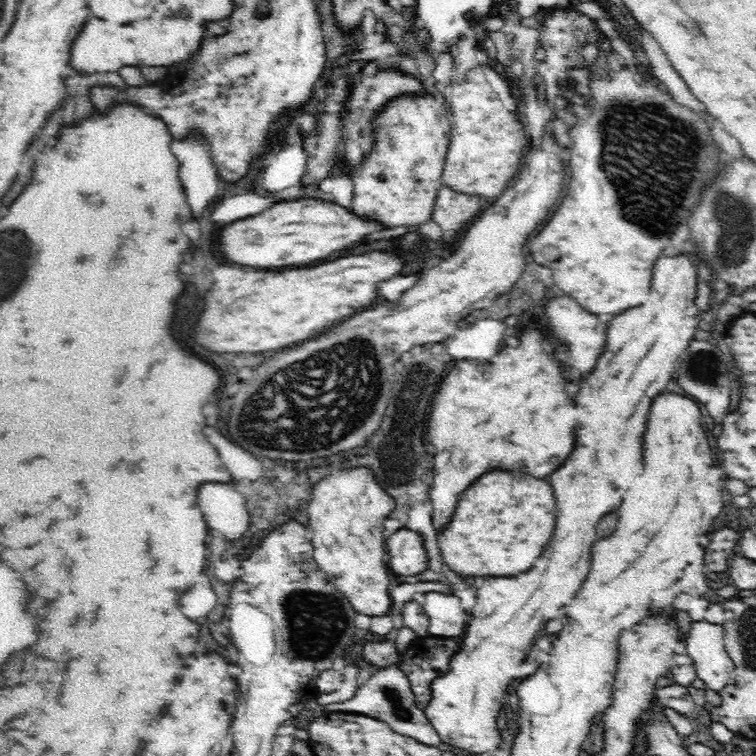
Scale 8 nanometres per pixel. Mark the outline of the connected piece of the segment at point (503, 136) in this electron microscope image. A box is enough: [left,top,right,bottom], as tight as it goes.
[441,80,526,203]

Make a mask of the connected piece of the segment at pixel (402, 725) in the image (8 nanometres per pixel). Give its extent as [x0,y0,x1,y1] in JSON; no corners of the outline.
[325,665,460,754]

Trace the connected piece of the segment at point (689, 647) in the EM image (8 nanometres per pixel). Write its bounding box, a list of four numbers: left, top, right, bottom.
[686,622,731,690]

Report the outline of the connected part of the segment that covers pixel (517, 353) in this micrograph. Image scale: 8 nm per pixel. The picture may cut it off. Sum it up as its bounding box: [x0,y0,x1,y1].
[426,329,576,530]

